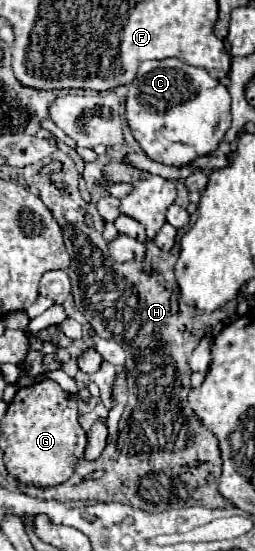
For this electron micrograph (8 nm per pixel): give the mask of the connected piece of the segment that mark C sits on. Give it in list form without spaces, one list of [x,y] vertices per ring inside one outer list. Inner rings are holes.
[[[178,58],[142,62],[128,90],[126,120],[132,136],[152,160],[168,166],[186,166],[190,160],[198,156],[212,154],[222,142],[226,130],[230,128],[230,94],[226,86],[212,78],[204,68],[190,66]]]

